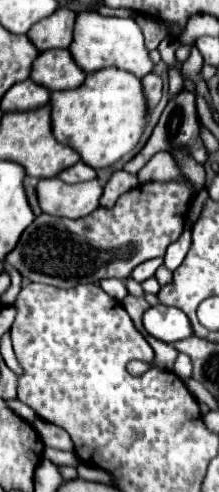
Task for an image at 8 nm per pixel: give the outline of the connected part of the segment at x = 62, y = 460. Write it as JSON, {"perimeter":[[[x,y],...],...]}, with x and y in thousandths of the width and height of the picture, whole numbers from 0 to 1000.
{"perimeter":[[[205,911],[196,927],[205,927],[215,935],[233,935],[242,943],[260,943],[260,947],[333,947],[333,951],[352,951],[352,947],[370,943],[370,939],[352,935],[342,919],[269,919],[269,915],[242,915],[242,911]]]}

